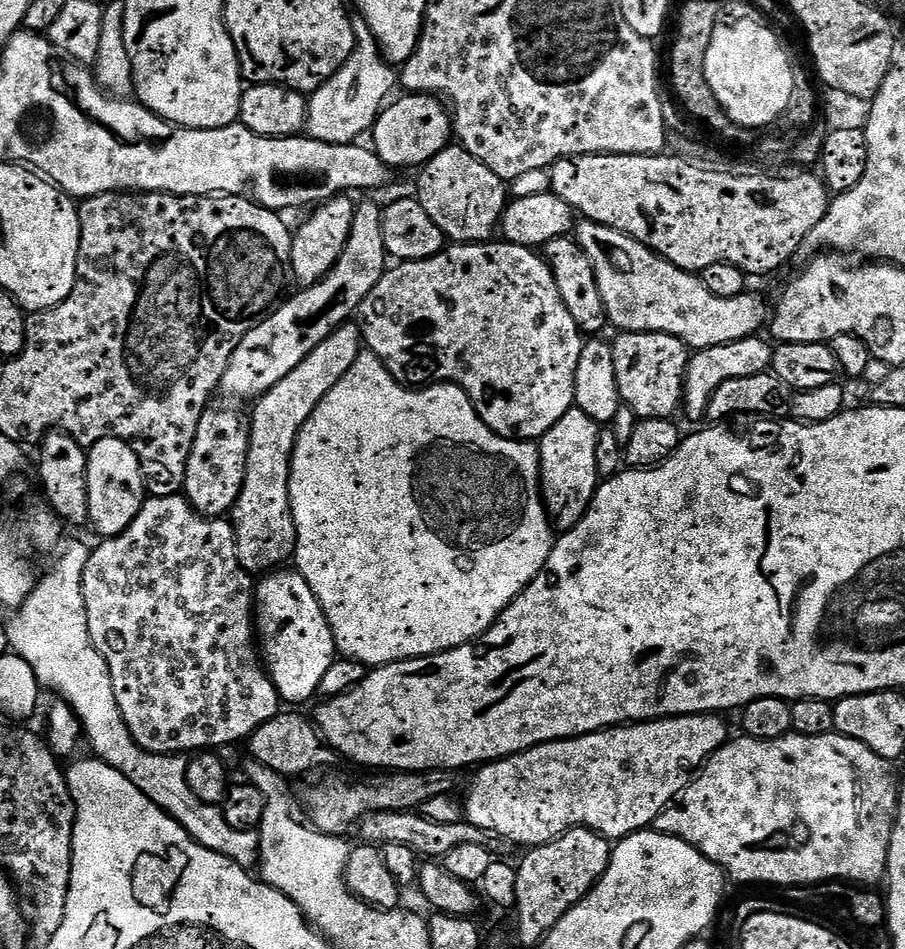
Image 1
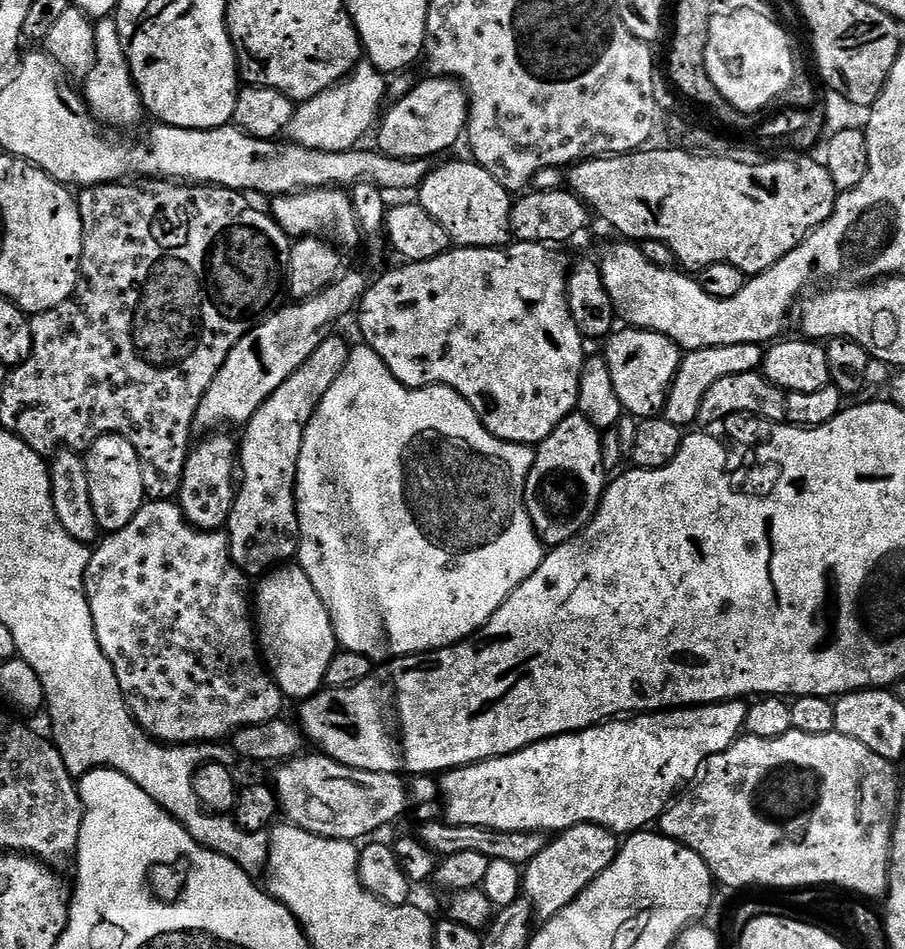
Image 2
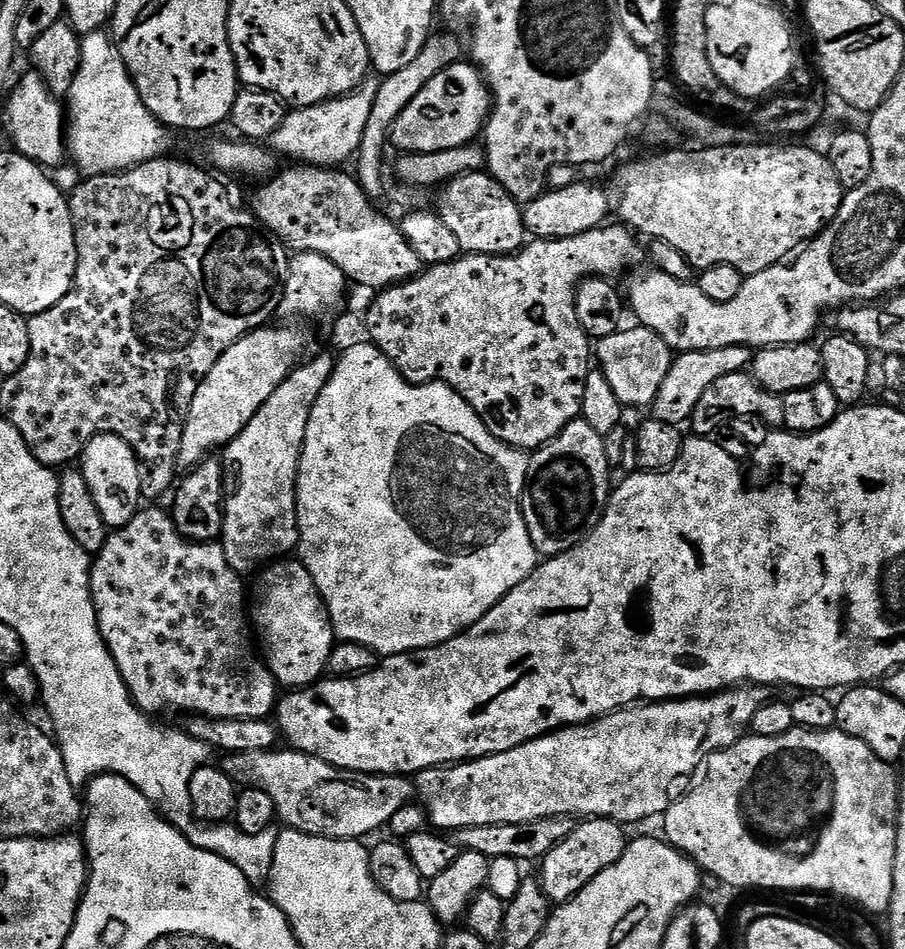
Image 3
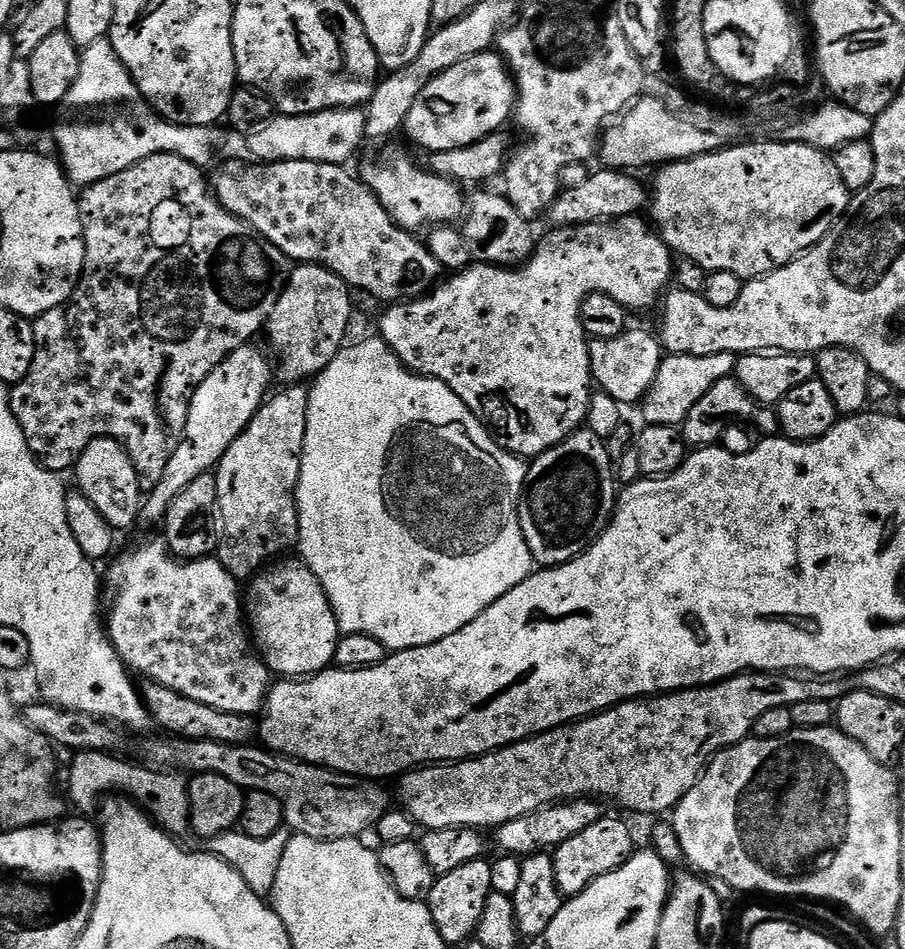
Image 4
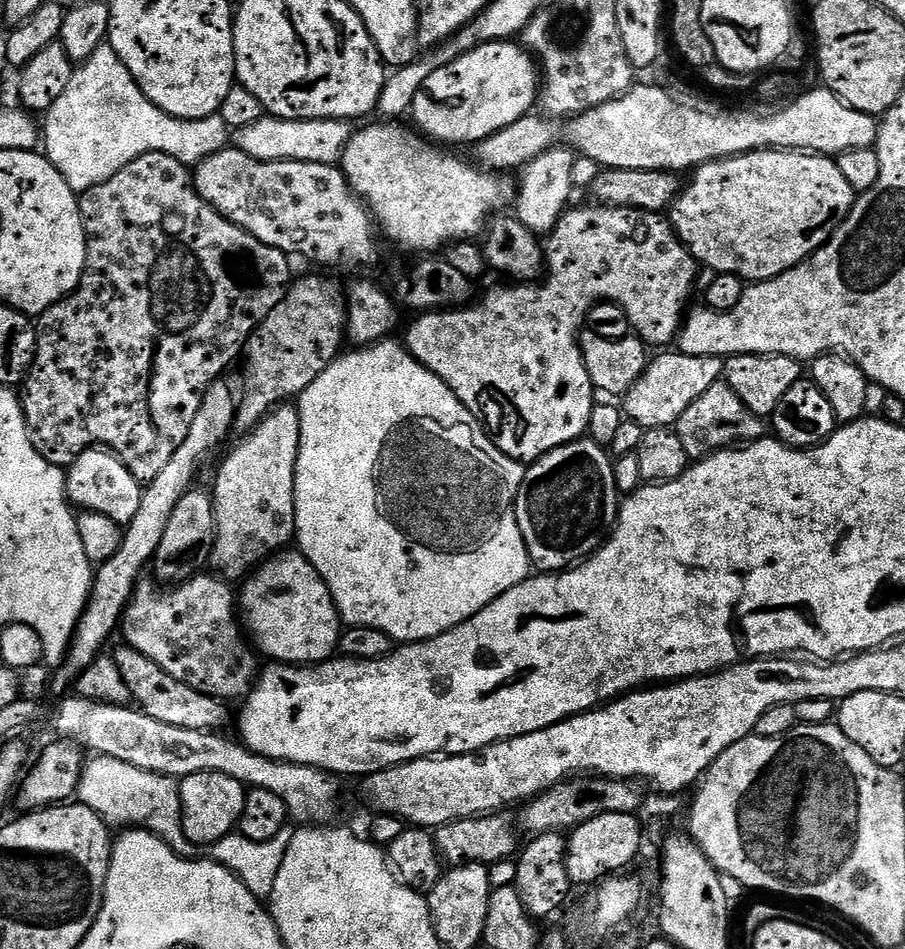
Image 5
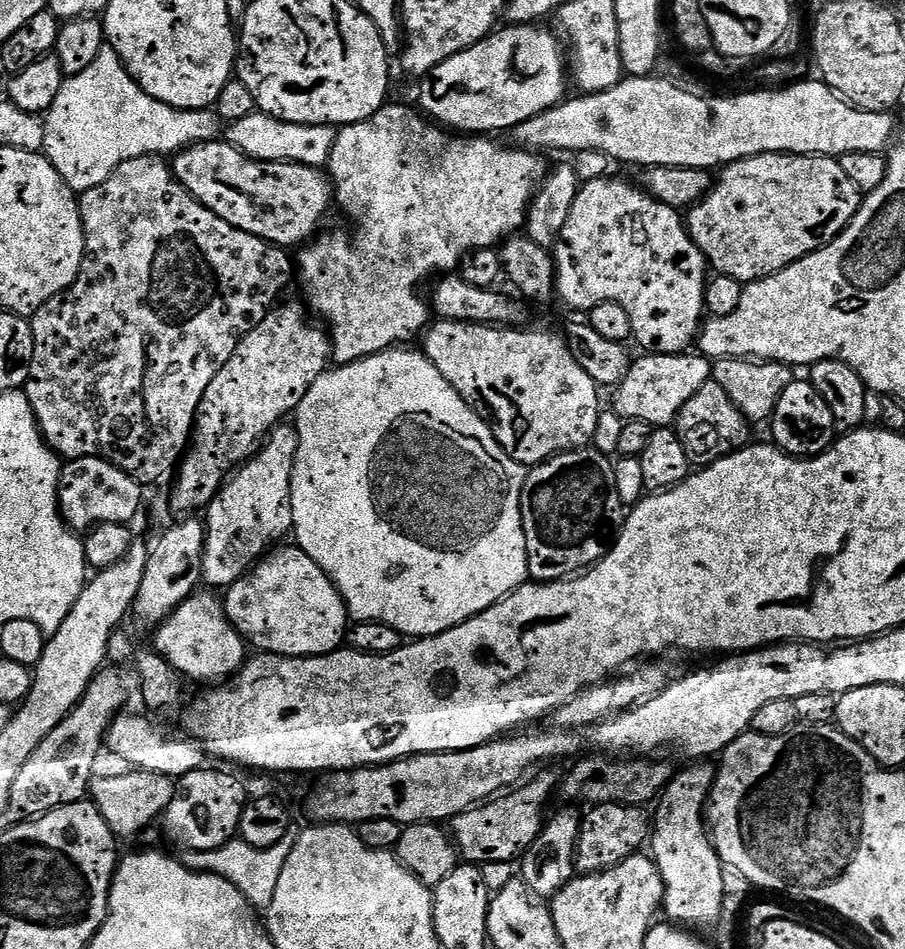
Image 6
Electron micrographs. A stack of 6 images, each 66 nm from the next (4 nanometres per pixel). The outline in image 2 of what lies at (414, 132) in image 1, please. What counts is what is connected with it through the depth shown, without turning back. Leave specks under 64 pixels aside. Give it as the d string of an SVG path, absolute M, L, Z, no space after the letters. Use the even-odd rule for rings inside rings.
M424 78L424 81L417 83L410 91L404 96L399 97L395 101L396 104L392 109L385 111L383 113L382 119L378 124L378 132L380 128L380 144L378 144L379 151L383 152L386 156L393 156L394 158L406 158L407 160L422 160L425 158L433 158L432 156L436 156L439 152L444 152L447 148L452 148L456 143L461 143L462 137L465 135L467 126L468 126L468 114L470 111L470 97L464 87L463 84L458 80L453 80L451 78Z

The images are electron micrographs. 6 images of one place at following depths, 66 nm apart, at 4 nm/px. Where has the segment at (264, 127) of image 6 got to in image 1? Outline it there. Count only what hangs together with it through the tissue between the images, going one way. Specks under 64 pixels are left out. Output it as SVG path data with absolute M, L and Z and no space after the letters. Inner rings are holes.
M357 19L352 29L356 35L356 48L350 54L348 61L342 66L334 78L325 82L318 91L311 93L308 100L308 123L306 125L307 135L313 140L330 142L331 144L350 144L361 139L360 135L367 133L372 125L376 123L382 109L389 103L393 95L392 87L395 89L398 84L398 76L390 67L387 60L381 56L381 50L376 38L363 19Z

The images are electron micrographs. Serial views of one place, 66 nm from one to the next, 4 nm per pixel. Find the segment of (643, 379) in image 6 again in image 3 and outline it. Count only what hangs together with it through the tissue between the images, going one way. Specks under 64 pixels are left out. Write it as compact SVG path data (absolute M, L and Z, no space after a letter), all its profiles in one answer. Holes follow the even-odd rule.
M742 346L679 353L670 366L670 374L666 374L666 382L662 382L662 390L658 390L658 398L654 398L651 415L662 422L687 425L694 414L694 406L698 406L698 398L706 394L706 389L725 374L745 371L751 365L753 355L753 349Z

